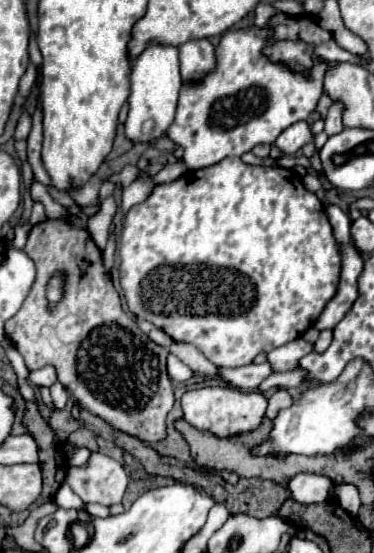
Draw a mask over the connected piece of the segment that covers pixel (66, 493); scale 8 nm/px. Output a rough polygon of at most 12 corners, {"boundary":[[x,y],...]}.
{"boundary":[[67,483],[59,487],[55,503],[63,509],[81,510],[81,497]]}

